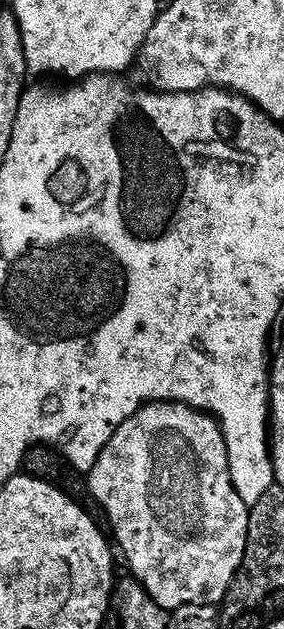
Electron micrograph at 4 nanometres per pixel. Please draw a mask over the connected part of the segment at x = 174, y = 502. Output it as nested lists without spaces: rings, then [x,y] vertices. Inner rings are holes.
[[[155,401],[151,405],[144,405],[139,412],[131,415],[131,419],[123,423],[123,427],[119,427],[119,431],[115,431],[115,435],[111,435],[111,443],[103,447],[95,467],[87,475],[87,489],[93,492],[94,499],[105,508],[105,513],[109,516],[109,525],[113,528],[112,536],[115,538],[116,548],[119,553],[121,548],[121,553],[129,564],[128,572],[145,588],[147,595],[155,599],[160,609],[172,611],[188,605],[220,606],[222,604],[232,580],[240,569],[240,564],[243,563],[244,549],[248,541],[250,506],[245,505],[235,491],[229,474],[225,436],[221,433],[220,425],[208,413],[202,413],[200,409],[193,409],[190,405],[180,405],[174,401]]]

